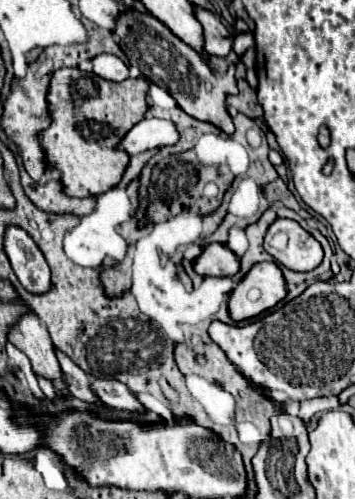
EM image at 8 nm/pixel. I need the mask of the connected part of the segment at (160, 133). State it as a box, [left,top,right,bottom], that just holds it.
[118,115,178,155]

